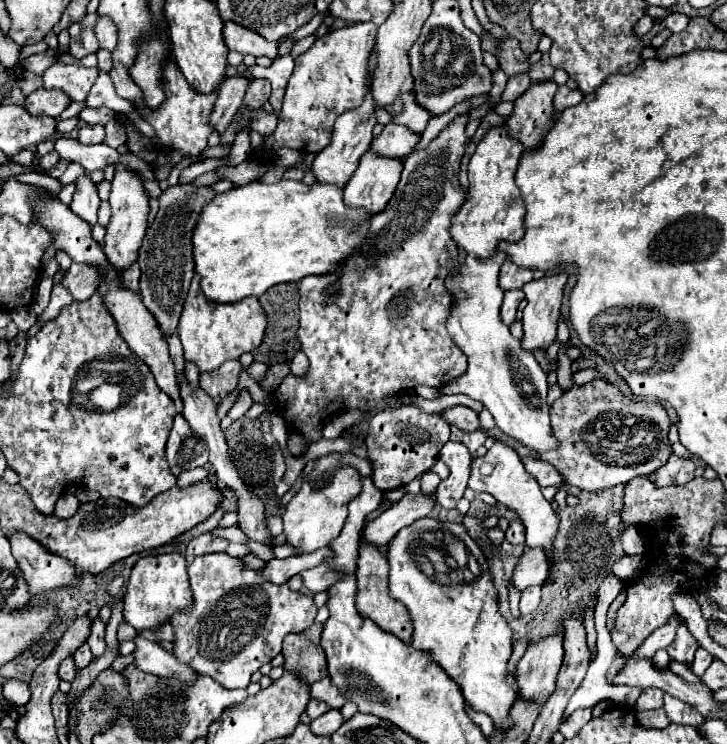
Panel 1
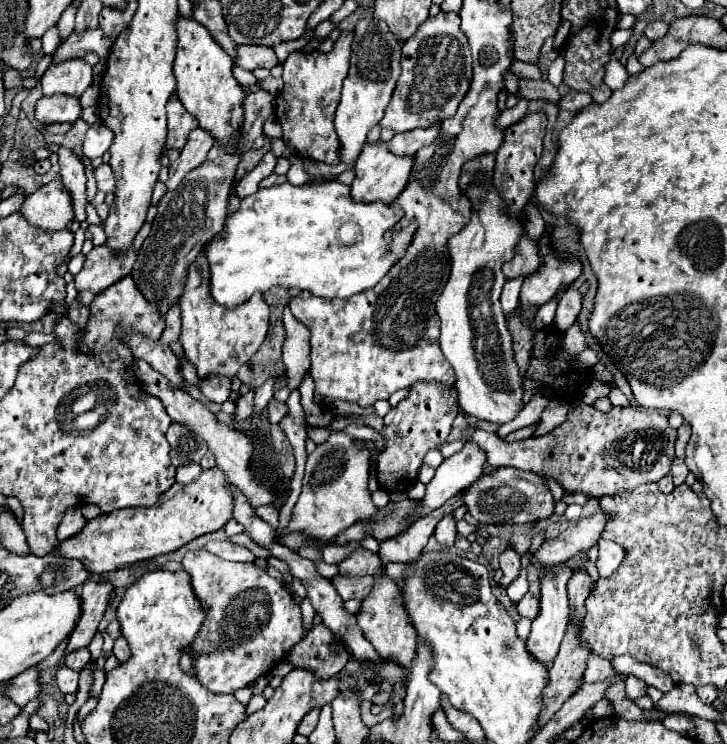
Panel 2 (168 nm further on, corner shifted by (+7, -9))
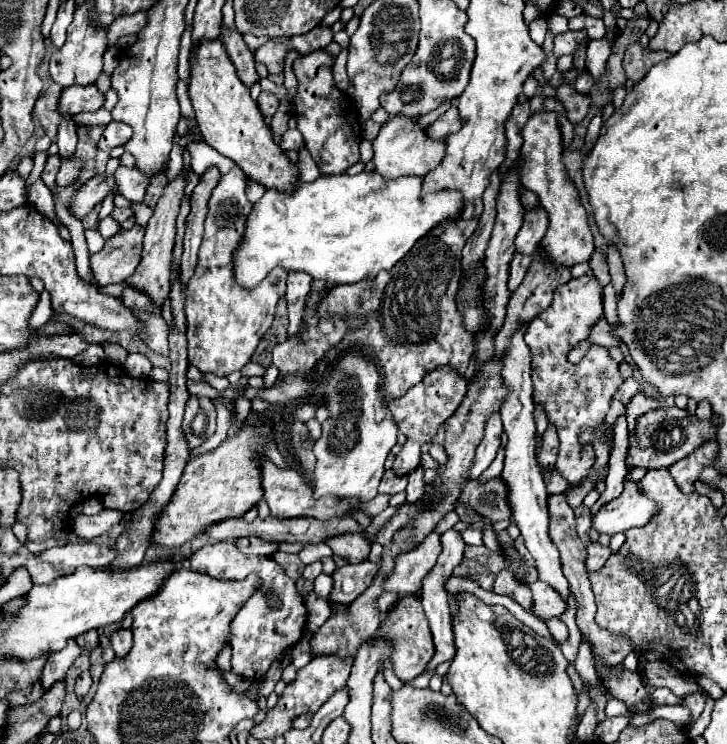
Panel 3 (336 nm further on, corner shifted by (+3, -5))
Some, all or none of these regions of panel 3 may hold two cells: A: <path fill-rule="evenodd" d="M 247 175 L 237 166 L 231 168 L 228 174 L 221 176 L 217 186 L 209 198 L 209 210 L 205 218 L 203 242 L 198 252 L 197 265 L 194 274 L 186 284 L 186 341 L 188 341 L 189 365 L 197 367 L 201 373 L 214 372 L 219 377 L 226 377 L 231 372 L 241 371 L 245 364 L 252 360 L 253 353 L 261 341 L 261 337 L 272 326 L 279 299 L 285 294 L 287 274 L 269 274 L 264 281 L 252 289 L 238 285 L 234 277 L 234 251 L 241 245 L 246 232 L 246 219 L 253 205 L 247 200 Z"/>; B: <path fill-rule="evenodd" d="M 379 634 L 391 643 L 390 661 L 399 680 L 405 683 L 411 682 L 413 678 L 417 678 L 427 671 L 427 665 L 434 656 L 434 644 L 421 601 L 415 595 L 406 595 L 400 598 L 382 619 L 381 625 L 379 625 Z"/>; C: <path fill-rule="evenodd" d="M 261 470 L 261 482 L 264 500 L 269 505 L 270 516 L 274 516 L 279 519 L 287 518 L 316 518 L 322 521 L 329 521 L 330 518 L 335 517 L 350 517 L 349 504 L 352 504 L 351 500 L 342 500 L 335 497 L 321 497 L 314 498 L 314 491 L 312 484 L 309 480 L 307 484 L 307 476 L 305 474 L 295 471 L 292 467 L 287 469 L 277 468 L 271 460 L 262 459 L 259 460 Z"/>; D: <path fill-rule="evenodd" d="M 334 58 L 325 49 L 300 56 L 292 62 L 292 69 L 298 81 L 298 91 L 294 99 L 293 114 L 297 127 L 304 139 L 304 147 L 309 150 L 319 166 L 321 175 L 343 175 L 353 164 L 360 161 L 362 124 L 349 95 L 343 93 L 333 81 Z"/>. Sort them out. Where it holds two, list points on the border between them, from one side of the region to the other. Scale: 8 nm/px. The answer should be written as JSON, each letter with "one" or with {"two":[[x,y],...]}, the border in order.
{"A":"one","B":"one","C":"one","D":"one"}

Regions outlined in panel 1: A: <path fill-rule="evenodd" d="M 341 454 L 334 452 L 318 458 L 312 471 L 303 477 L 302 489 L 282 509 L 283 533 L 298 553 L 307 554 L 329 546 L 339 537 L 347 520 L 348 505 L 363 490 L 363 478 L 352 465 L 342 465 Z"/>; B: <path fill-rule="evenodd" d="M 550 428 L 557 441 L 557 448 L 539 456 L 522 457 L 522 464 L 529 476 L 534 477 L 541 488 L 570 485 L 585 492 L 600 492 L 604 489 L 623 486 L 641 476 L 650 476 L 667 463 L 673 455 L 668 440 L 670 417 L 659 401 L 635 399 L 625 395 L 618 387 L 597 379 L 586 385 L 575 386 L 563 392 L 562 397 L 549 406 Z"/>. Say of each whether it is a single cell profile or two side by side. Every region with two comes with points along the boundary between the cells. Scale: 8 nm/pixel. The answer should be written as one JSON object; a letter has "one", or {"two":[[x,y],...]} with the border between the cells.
{"A":"one","B":{"two":[[538,458],[547,462],[559,474],[564,484]]}}

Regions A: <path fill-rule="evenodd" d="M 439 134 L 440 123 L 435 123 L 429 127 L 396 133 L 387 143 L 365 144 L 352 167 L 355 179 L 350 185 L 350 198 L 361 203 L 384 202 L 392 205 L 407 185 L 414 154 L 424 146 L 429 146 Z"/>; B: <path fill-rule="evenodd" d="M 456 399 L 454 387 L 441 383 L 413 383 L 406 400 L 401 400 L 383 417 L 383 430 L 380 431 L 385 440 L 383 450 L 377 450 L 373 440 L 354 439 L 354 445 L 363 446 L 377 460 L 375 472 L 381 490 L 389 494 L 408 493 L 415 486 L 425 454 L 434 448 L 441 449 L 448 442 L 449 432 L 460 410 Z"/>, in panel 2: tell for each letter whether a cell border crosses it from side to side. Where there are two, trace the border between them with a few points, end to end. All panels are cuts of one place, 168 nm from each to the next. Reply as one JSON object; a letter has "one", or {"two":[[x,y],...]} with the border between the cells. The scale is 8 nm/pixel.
{"A":{"two":[[386,143],[386,147],[397,155],[413,156]]},"B":"one"}

